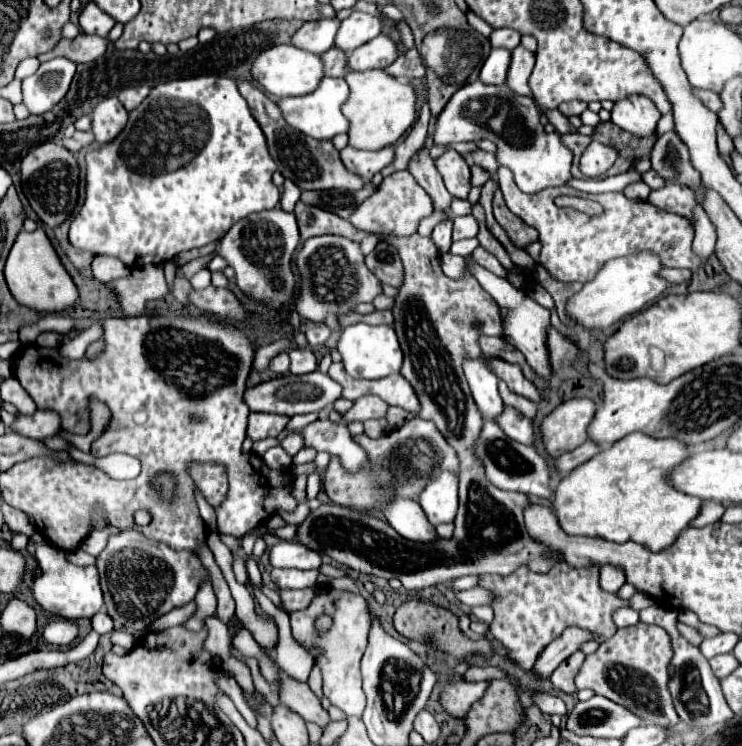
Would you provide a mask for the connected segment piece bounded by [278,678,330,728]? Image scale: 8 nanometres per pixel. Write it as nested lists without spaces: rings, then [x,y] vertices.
[[[282,678],[280,686],[278,686],[278,696],[284,706],[288,706],[296,714],[300,714],[306,722],[314,722],[320,728],[330,724],[328,712],[322,708],[318,698],[312,694],[308,684],[296,682],[292,678]]]

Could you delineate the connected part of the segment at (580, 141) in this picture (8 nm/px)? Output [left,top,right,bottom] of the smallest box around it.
[562,134,591,179]

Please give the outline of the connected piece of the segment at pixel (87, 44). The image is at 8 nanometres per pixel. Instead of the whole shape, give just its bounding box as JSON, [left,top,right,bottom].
[38,34,108,62]

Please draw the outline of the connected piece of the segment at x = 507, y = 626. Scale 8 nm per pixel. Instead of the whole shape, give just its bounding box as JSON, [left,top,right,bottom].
[478,564,630,672]

